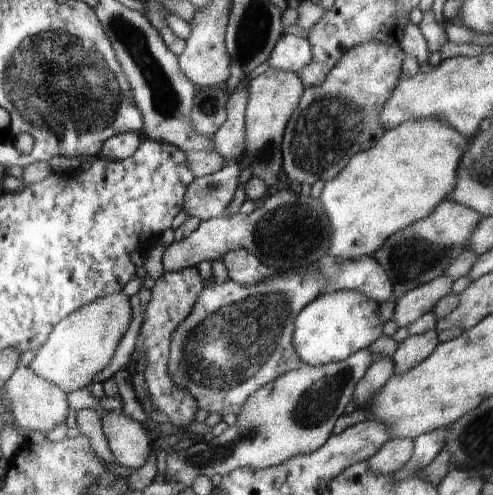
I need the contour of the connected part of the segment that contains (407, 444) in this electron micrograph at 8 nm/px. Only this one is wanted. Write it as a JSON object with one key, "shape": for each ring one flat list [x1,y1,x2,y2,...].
{"shape":[[392,438,367,460,370,470,374,470,374,474,393,474,402,470,412,458,414,441,412,438]]}

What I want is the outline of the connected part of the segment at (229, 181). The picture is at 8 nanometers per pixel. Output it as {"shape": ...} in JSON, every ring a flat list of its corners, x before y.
{"shape":[[230,162,214,174,195,177,186,190,186,214,200,221,224,217,239,185,240,162]]}

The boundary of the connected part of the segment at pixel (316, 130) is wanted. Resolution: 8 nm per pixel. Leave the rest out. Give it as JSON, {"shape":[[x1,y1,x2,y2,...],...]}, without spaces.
{"shape":[[364,42,348,50,320,86,305,88,281,144,288,180,308,186,318,180,334,180,354,154,370,150,384,136,380,114,400,82,402,60,404,52,396,44]]}

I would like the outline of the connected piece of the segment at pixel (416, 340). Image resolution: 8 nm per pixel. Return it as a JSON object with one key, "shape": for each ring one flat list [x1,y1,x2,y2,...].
{"shape":[[435,328,424,334,410,335,398,345,398,349,391,356,394,361,394,372,404,374,404,372,412,370,414,366,422,364,439,344,440,335]]}

